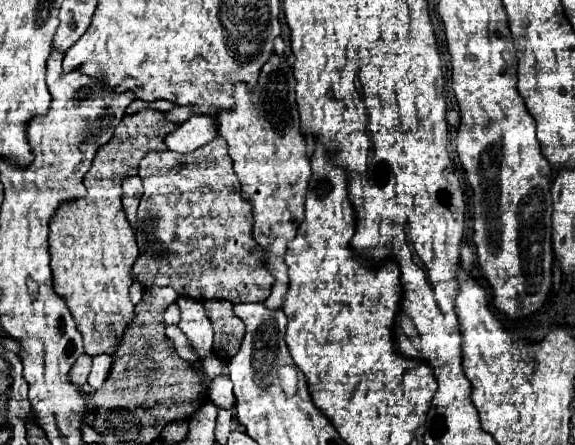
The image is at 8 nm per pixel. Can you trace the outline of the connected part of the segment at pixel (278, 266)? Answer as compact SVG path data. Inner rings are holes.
M274 54L270 62L262 68L256 88L248 90L246 84L236 84L236 92L234 92L236 108L230 112L222 112L218 116L218 134L228 144L228 156L232 158L232 166L240 182L242 198L252 204L252 216L254 216L252 236L260 244L266 256L266 268L270 268L270 274L274 276L272 294L264 302L268 308L282 308L282 300L288 290L288 274L286 274L286 264L284 264L286 244L296 236L298 226L304 220L304 198L308 192L308 180L312 176L310 160L306 154L308 144L304 136L300 134L300 118L298 118L298 106L294 100L294 86L296 86L296 80L294 80L292 68L288 66L284 58L278 58Z

